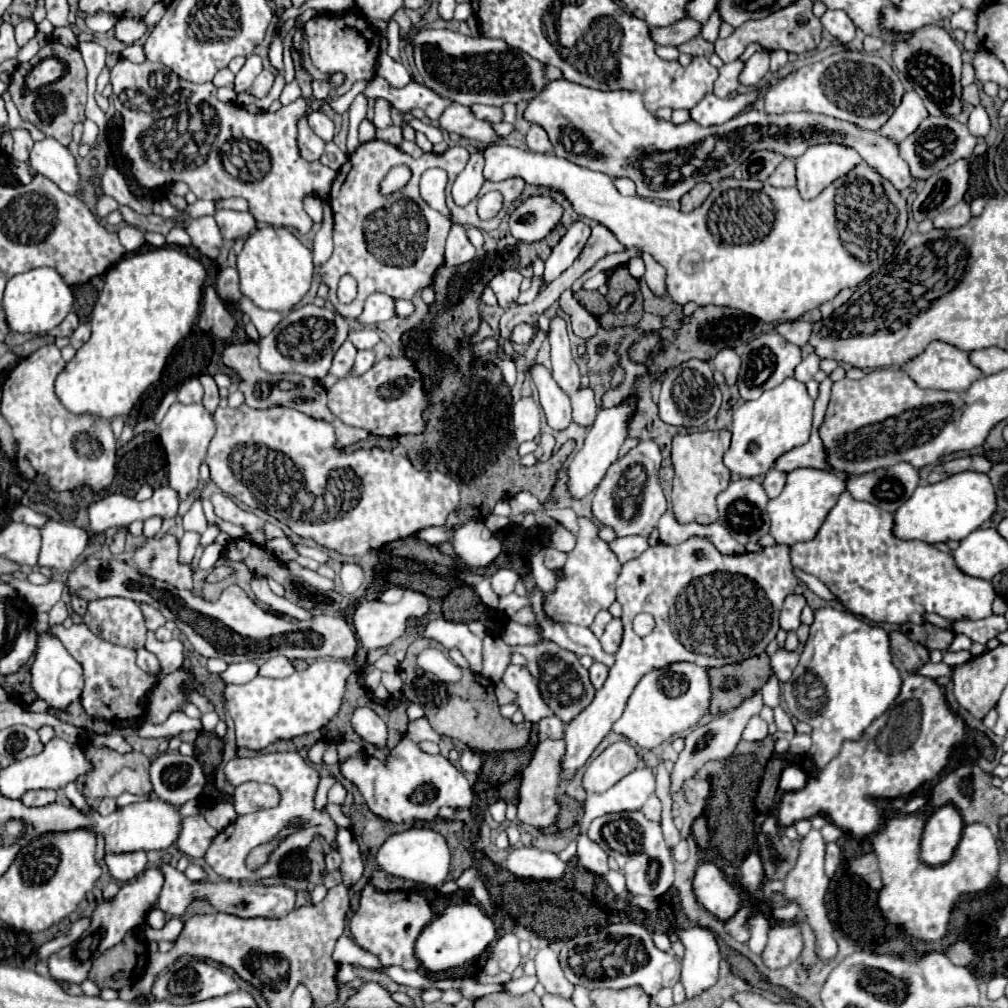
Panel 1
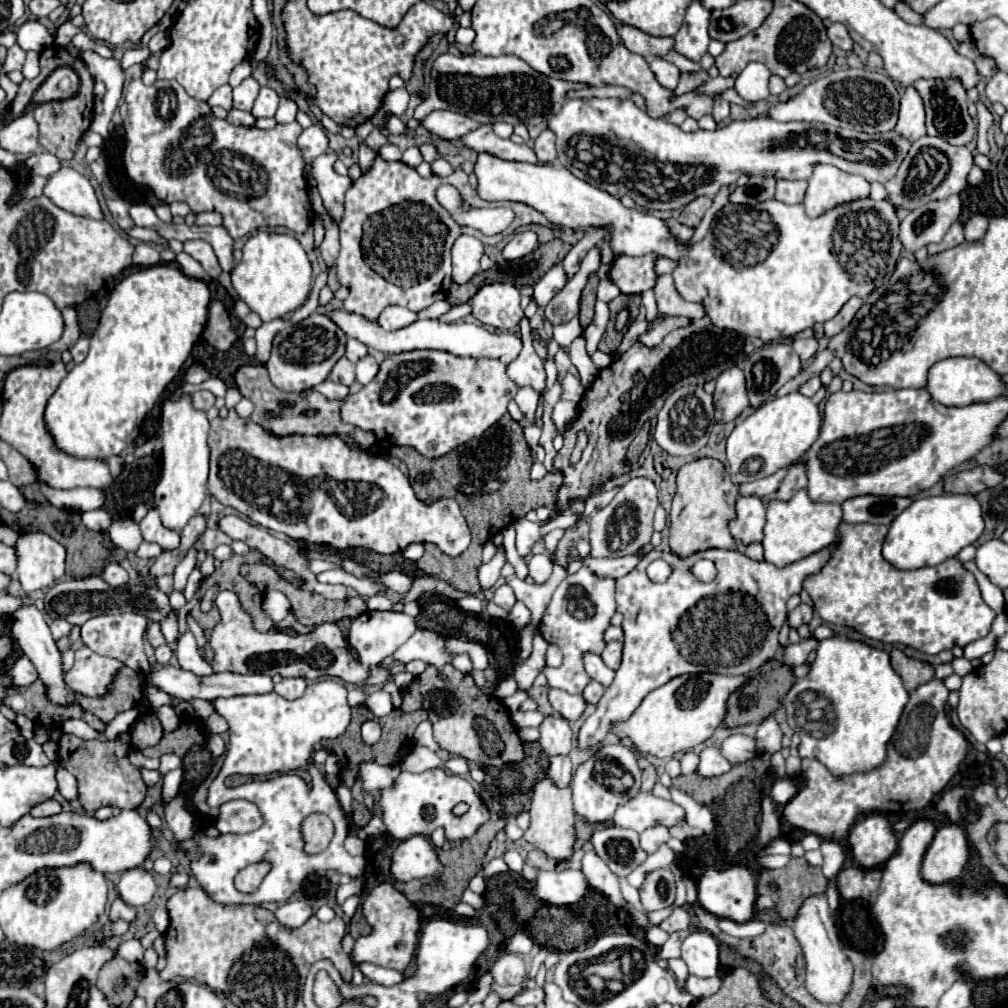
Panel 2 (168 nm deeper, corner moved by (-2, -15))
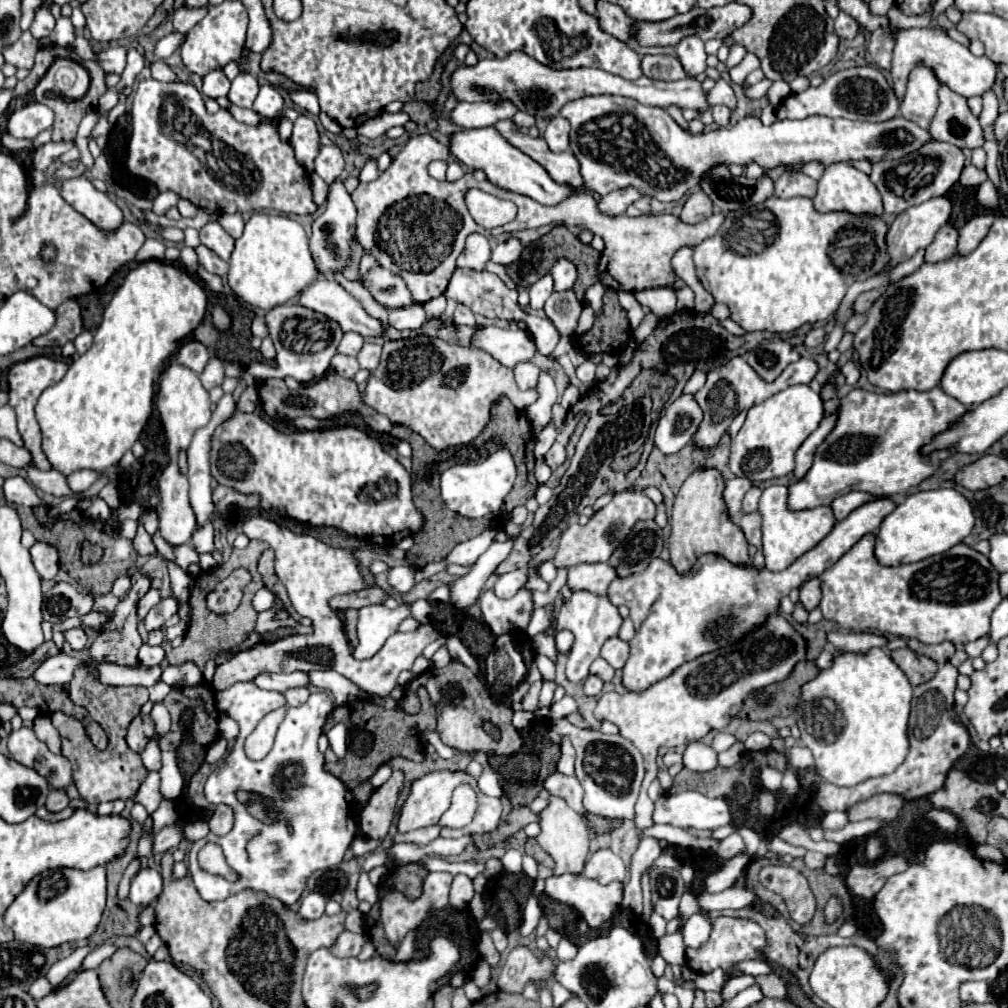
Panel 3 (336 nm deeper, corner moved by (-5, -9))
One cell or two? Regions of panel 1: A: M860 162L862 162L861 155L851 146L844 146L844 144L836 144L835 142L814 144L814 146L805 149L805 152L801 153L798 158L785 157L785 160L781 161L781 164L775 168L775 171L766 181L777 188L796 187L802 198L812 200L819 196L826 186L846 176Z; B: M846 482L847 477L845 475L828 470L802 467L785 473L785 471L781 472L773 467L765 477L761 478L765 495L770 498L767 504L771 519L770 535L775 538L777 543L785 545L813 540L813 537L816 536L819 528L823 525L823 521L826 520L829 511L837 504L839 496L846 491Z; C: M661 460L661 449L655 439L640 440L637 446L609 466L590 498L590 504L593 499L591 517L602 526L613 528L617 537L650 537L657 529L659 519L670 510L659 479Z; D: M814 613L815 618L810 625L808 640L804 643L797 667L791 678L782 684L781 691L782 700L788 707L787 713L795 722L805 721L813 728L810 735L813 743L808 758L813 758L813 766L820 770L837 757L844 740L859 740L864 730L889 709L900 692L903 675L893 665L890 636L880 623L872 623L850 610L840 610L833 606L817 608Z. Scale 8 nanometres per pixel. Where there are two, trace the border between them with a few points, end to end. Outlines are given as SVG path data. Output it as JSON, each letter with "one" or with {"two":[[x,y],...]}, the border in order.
{"A":{"two":[[794,159],[795,173],[796,186]]},"B":{"two":[[787,473],[782,490],[770,499]]},"C":"one","D":"one"}

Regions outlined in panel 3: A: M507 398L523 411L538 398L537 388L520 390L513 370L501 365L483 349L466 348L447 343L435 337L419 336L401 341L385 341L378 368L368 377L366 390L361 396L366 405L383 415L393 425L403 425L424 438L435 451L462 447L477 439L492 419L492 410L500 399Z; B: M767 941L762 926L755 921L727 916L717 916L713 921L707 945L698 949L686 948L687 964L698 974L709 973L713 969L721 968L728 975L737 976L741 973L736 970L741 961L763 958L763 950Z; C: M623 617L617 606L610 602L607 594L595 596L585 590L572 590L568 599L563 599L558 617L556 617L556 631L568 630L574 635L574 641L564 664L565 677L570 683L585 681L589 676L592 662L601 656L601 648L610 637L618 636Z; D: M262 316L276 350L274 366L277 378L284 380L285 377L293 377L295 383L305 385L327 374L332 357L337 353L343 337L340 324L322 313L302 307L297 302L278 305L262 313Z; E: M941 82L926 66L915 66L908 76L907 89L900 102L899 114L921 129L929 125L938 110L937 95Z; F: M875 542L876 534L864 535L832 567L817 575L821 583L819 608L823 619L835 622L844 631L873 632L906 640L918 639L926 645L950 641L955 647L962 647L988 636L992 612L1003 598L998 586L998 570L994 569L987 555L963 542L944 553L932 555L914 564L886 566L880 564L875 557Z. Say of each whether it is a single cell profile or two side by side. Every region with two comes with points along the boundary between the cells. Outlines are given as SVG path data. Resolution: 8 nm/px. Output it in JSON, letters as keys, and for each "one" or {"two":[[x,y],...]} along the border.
{"A":"one","B":"one","C":"one","D":"one","E":"one","F":"one"}

